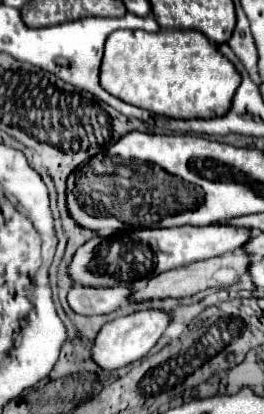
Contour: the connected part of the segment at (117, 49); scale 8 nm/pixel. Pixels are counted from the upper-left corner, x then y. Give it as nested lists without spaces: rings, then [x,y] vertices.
[[[195,30],[111,33],[105,41],[99,79],[111,95],[171,119],[221,117],[231,107],[231,97],[239,87],[239,73],[233,63],[203,33]]]

